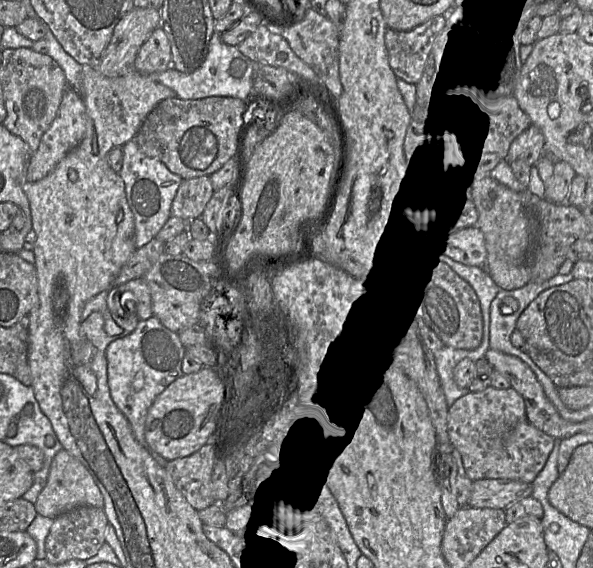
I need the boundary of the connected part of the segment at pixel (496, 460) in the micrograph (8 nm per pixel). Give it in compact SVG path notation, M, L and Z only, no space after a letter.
M487 386L480 392L467 392L448 407L447 433L451 446L461 455L466 475L471 481L506 479L532 484L544 468L555 439L534 427L527 419L523 398L511 387L500 390Z

